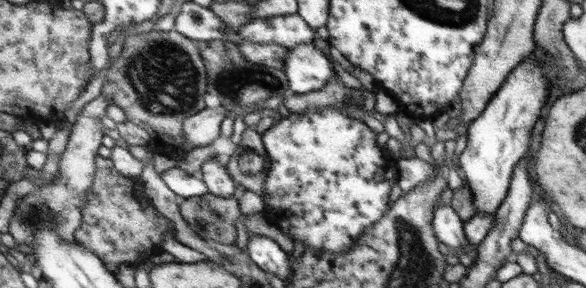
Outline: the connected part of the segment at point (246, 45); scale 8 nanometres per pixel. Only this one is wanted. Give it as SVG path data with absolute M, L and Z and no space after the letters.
M248 38L237 43L246 61L258 65L268 65L274 69L284 69L288 48L275 43L256 43Z

